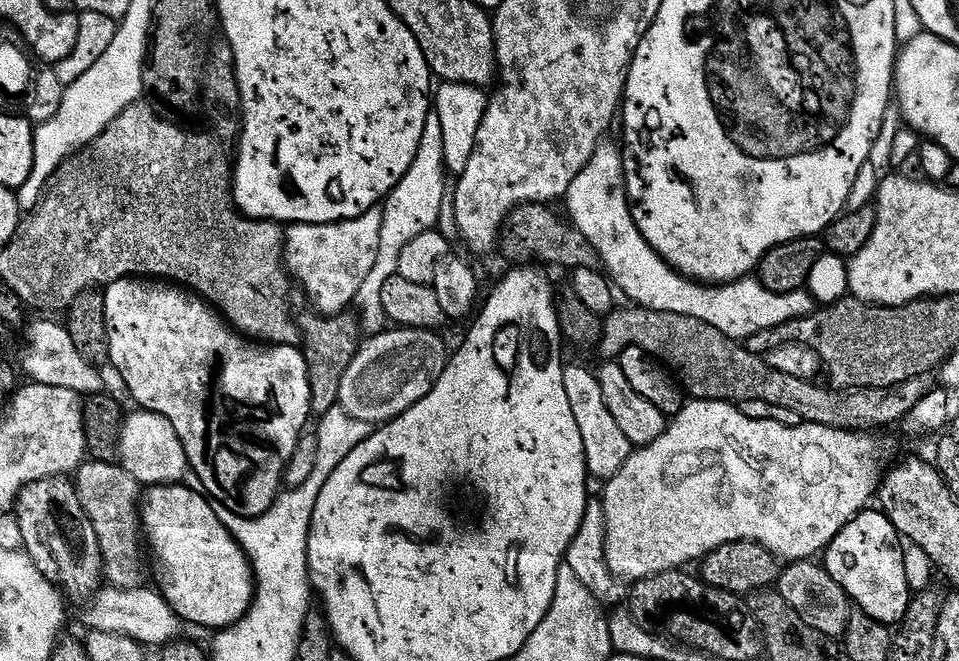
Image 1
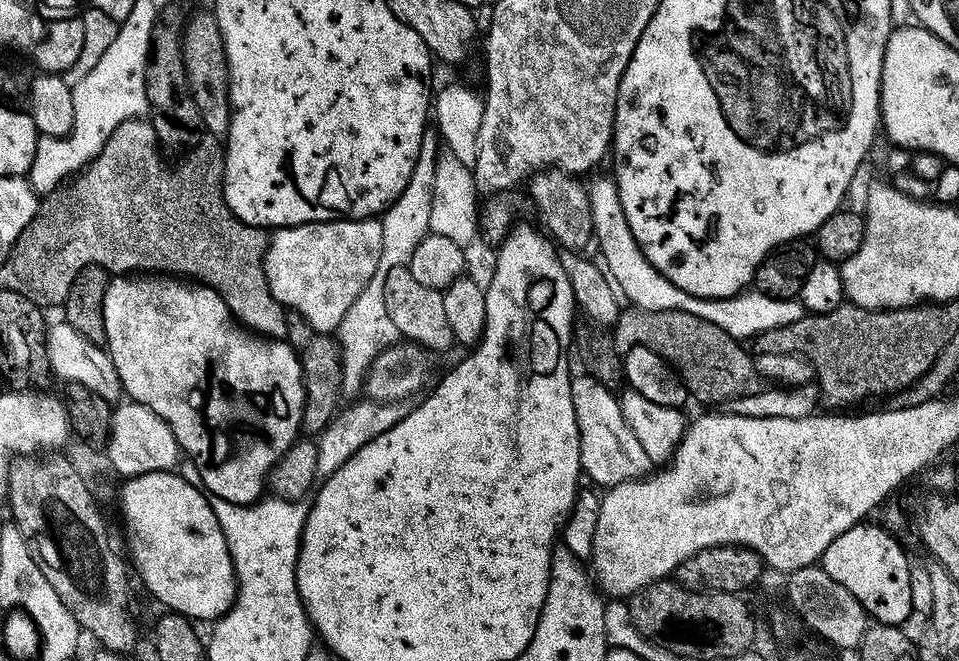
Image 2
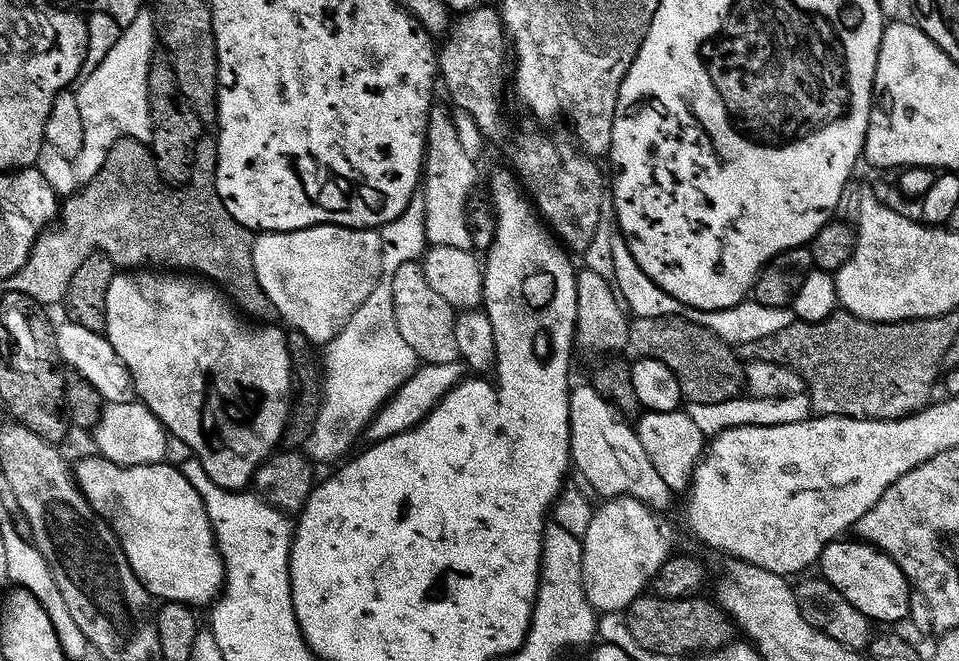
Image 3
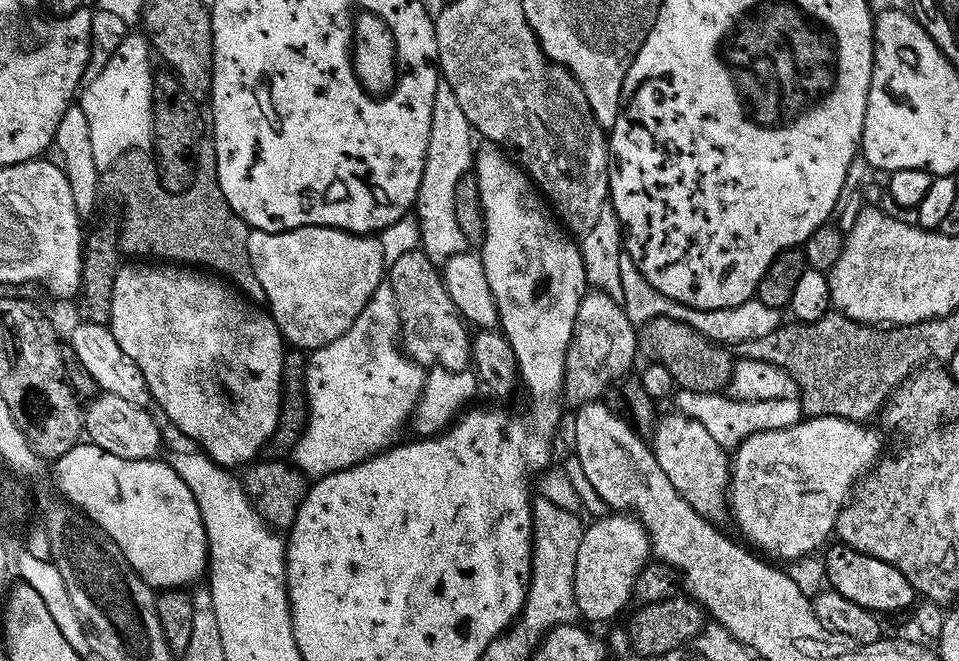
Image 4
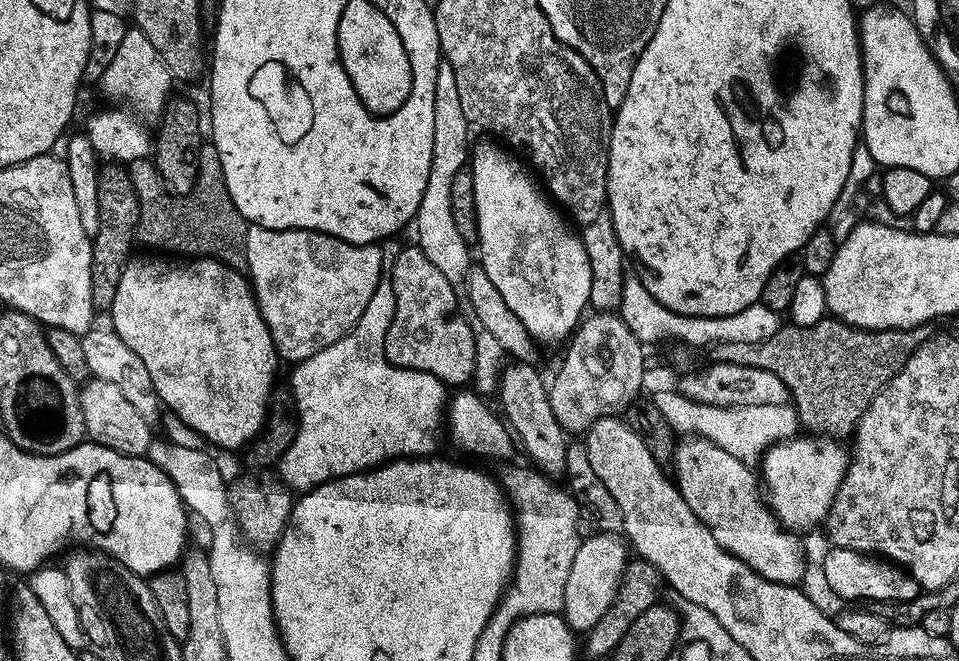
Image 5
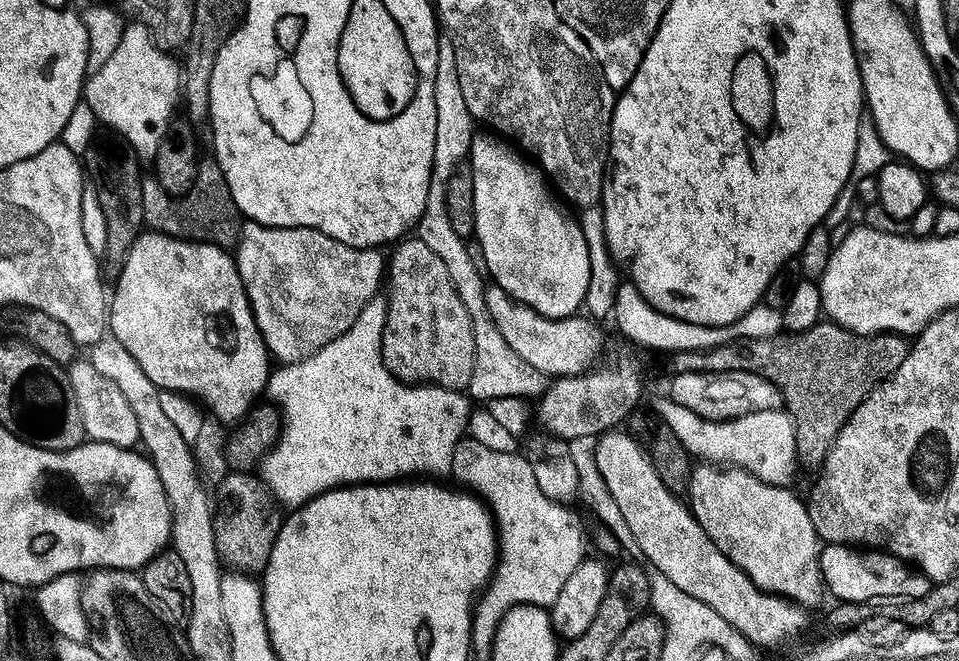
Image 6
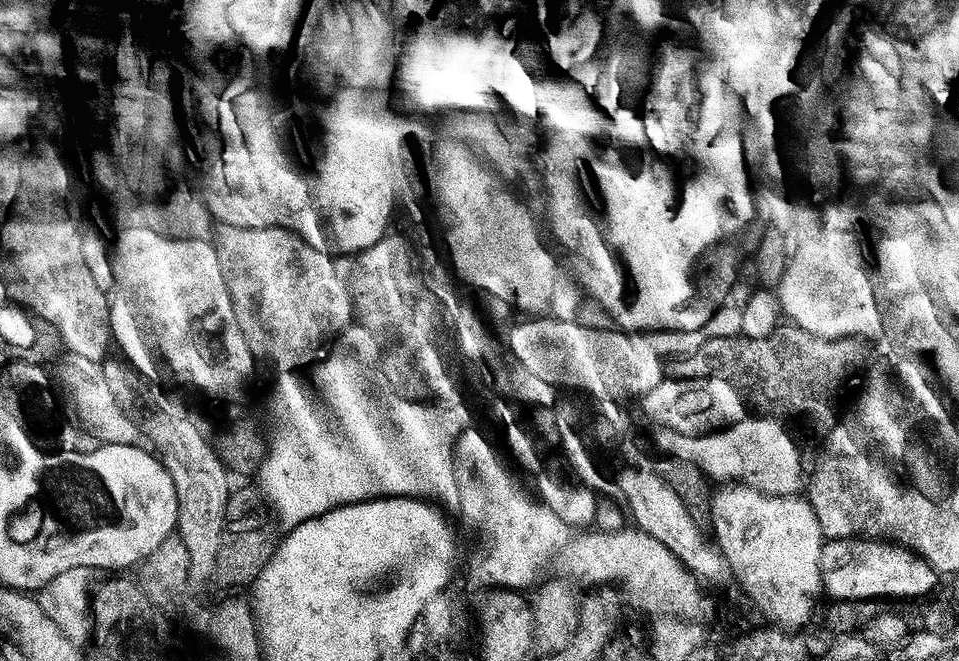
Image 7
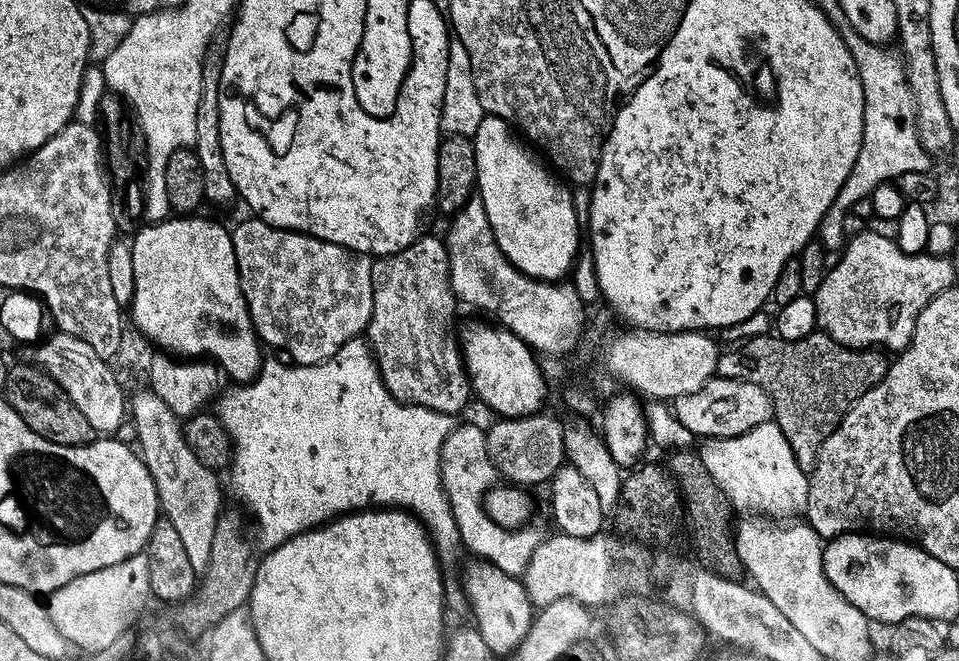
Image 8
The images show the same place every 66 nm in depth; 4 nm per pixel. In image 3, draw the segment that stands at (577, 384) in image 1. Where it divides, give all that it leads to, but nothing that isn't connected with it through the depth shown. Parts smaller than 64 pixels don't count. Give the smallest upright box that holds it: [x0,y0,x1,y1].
[568,382,673,510]

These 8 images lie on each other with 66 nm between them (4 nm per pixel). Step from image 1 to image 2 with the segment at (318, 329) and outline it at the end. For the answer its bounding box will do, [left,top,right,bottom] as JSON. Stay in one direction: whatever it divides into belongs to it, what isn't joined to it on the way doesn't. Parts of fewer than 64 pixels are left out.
[286,311,344,437]

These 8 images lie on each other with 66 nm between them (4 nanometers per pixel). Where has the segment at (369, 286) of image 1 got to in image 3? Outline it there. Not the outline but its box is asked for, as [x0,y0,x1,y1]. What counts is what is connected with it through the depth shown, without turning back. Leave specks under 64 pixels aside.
[306,193,426,462]

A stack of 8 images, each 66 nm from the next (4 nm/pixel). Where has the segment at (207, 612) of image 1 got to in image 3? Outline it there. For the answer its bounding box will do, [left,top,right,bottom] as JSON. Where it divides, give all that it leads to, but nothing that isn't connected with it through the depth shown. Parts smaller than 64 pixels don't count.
[74,454,224,605]

